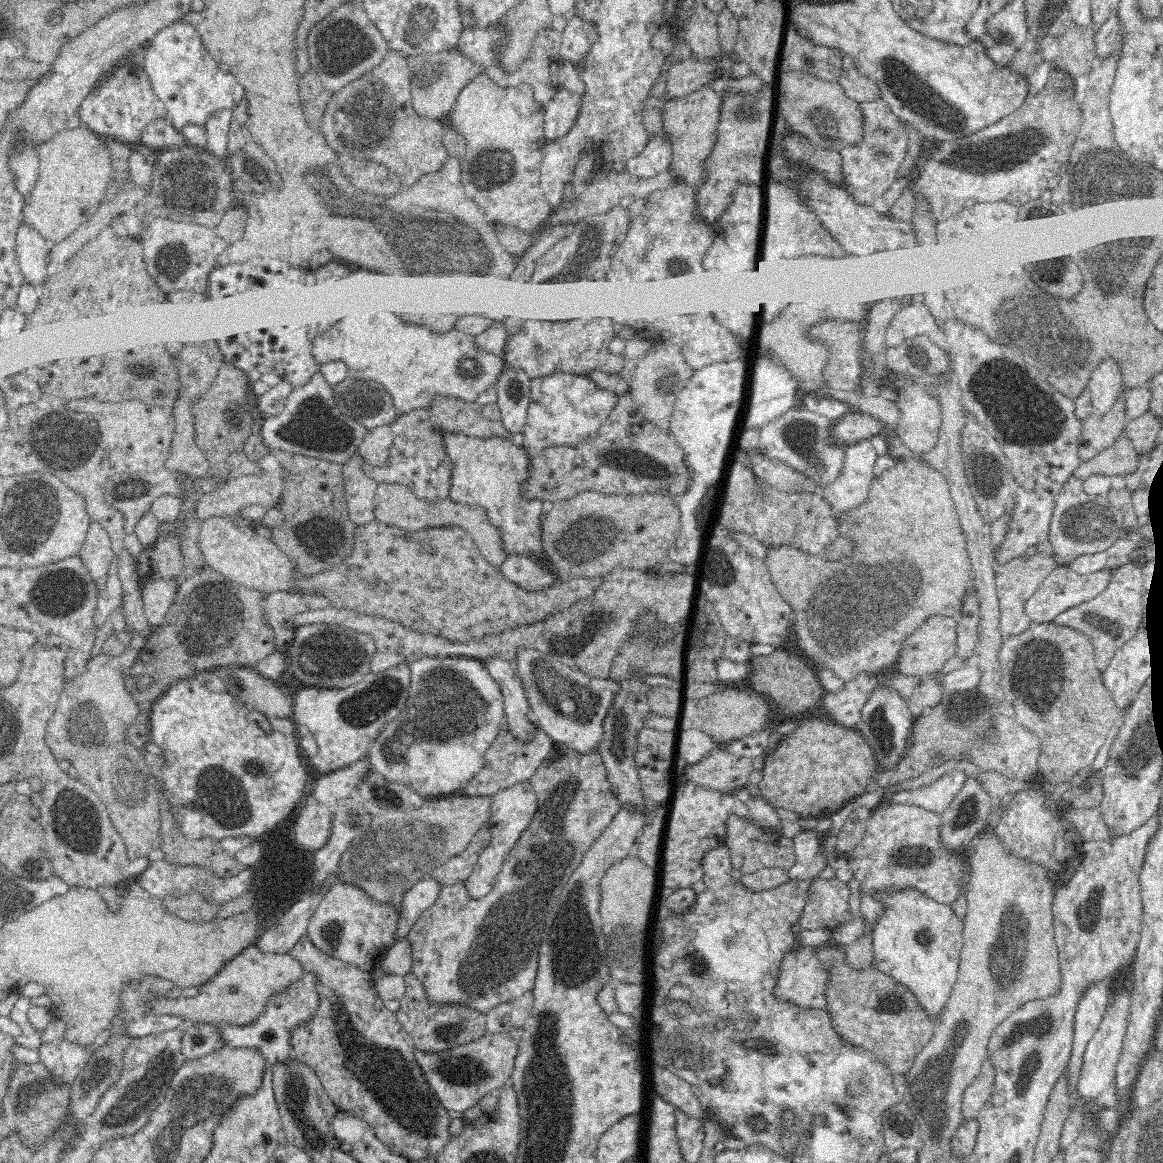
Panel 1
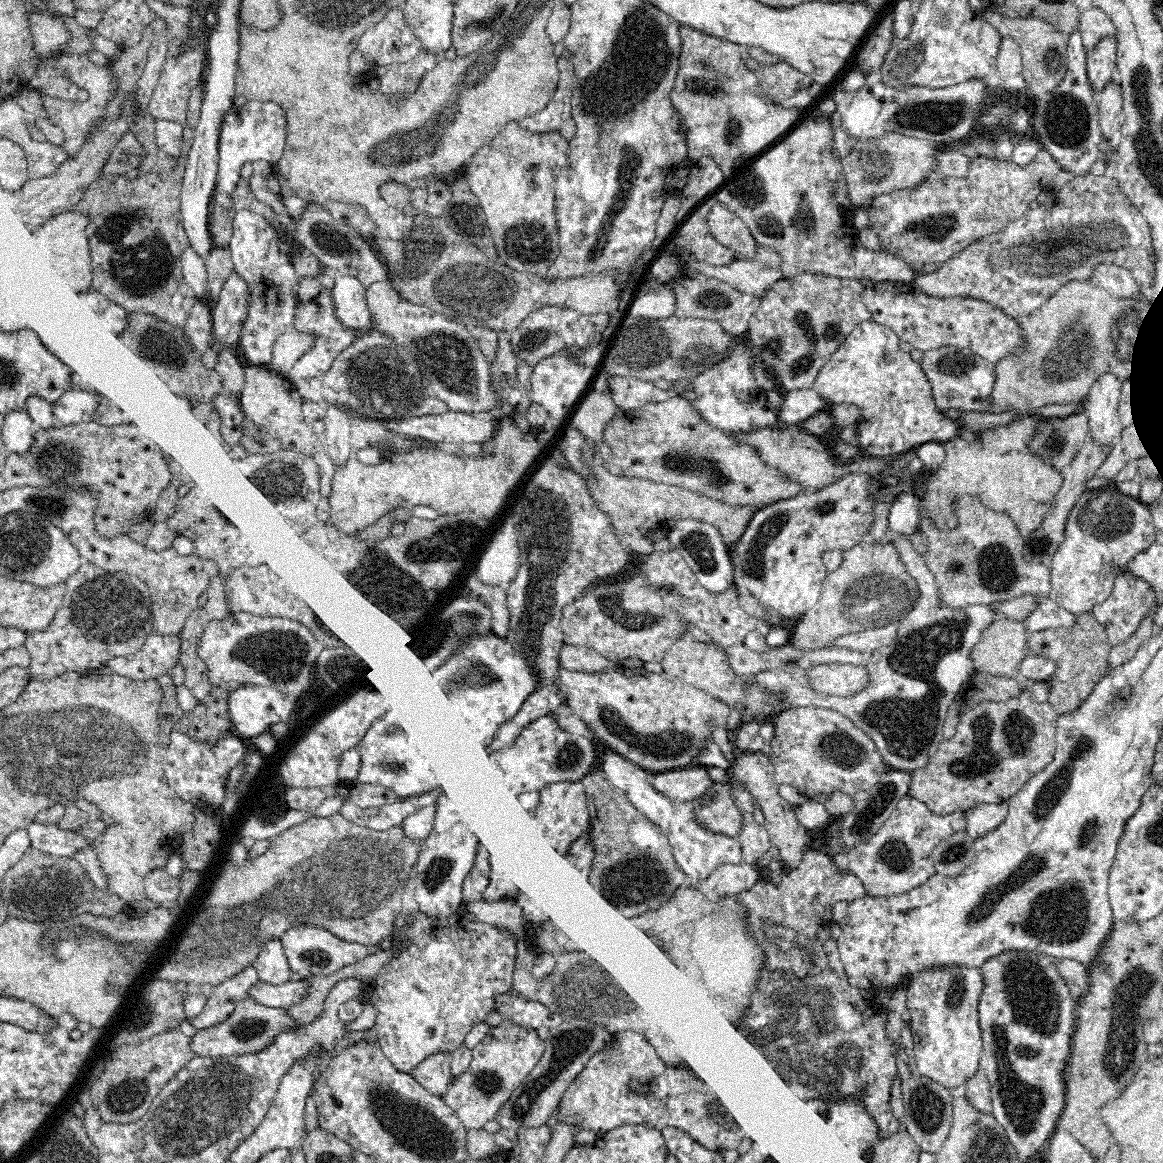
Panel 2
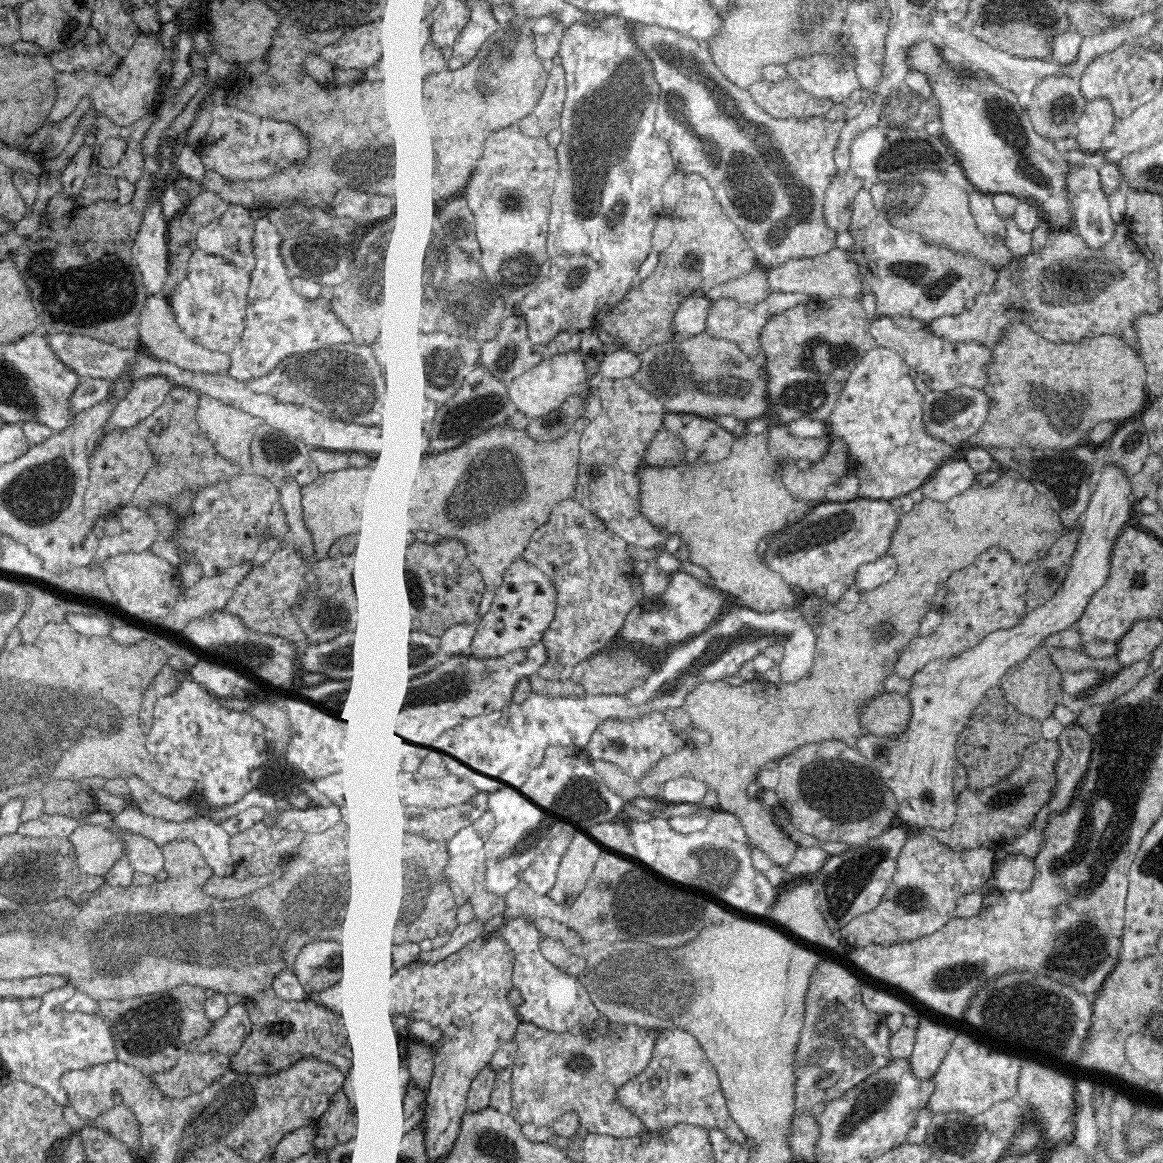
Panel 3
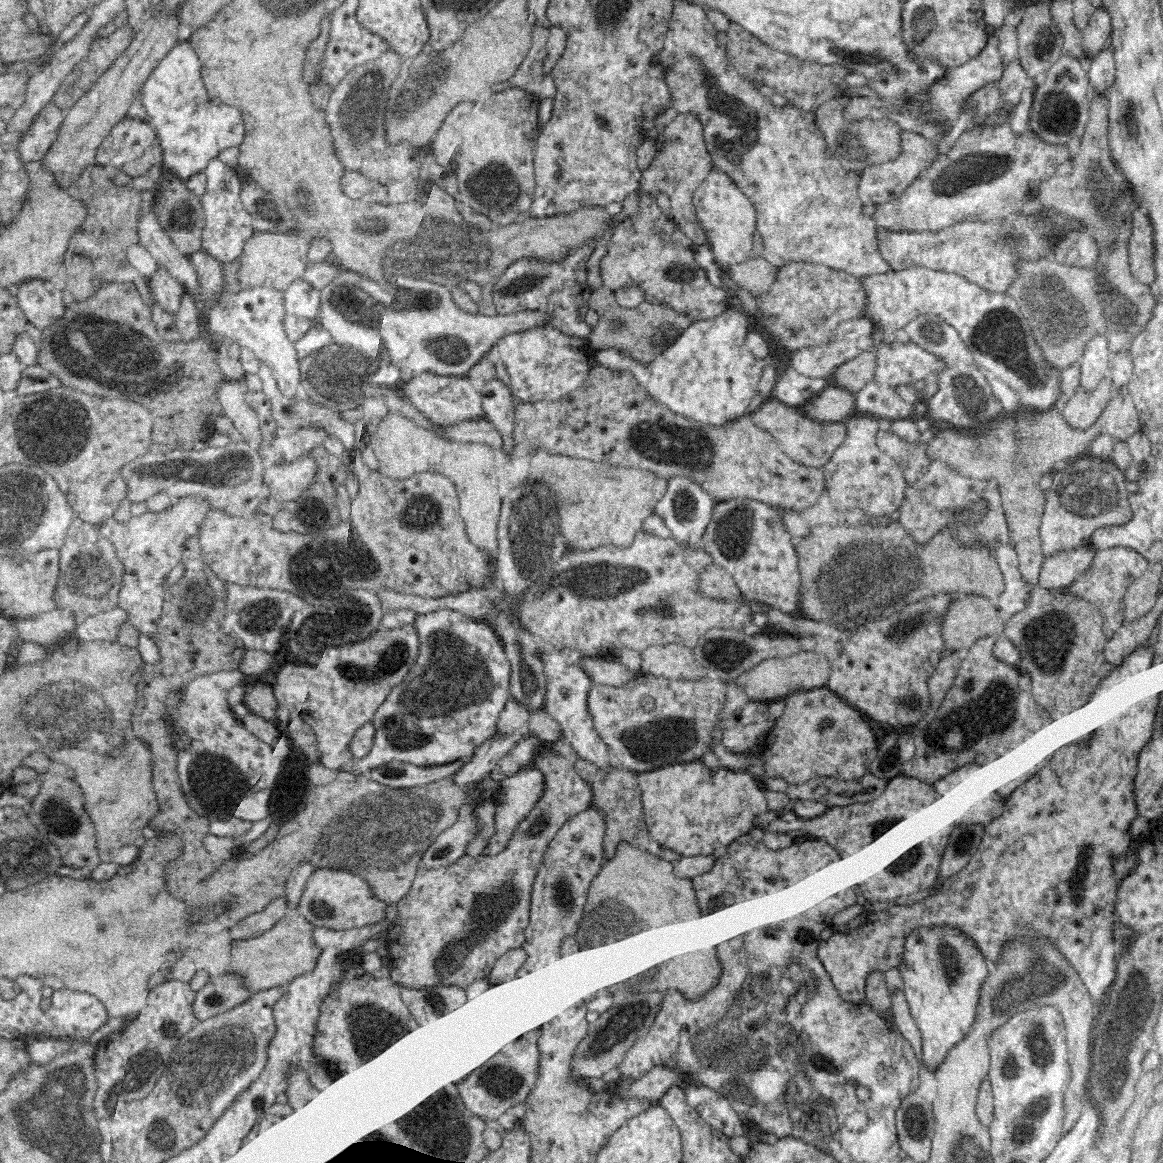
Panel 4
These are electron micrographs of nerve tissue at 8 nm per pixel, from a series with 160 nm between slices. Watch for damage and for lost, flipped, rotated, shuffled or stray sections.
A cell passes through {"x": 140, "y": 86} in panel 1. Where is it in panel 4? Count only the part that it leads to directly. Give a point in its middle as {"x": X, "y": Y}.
{"x": 130, "y": 138}

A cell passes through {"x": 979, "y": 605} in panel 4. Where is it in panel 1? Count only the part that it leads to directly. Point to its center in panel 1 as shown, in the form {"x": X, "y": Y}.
{"x": 930, "y": 648}

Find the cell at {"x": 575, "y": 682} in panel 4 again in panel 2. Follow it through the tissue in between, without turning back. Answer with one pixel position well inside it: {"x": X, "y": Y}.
{"x": 697, "y": 853}

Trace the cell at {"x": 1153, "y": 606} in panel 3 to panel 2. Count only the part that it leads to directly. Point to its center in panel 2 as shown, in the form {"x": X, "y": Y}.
{"x": 1103, "y": 531}

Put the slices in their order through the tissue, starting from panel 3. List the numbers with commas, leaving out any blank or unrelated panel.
3, 2, 4, 1

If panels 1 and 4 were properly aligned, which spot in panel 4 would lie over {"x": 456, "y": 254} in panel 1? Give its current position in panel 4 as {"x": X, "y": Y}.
{"x": 444, "y": 240}

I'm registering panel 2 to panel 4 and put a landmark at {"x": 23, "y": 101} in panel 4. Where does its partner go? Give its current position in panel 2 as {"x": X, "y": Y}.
{"x": 55, "y": 81}

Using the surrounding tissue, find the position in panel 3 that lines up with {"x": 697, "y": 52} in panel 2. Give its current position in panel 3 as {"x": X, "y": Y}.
{"x": 687, "y": 56}

